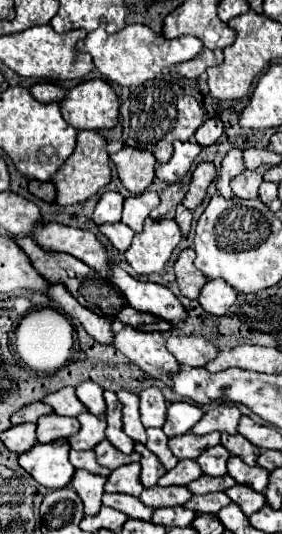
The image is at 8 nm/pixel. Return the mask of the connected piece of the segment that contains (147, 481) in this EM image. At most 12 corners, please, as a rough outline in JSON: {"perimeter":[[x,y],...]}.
{"perimeter":[[135,443],[141,453],[141,483],[155,487],[165,475],[161,461],[143,445]]}

